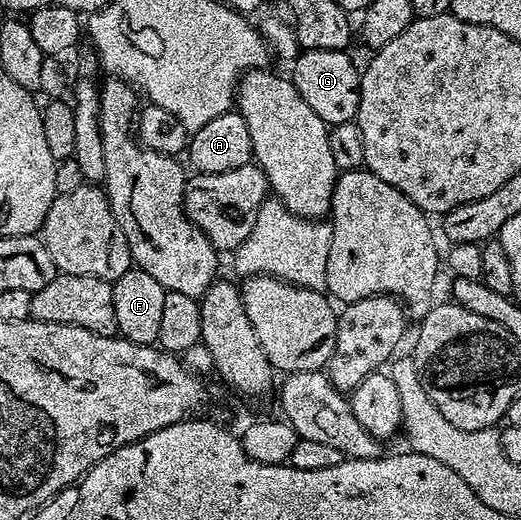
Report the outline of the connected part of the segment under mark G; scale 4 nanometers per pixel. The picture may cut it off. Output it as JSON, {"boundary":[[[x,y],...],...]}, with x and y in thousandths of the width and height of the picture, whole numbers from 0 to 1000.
{"boundary":[[[589,94],[572,104],[559,154],[589,206],[633,244],[679,231],[689,213],[695,135],[689,125],[685,133],[683,121],[668,110],[672,104],[660,94]]]}

